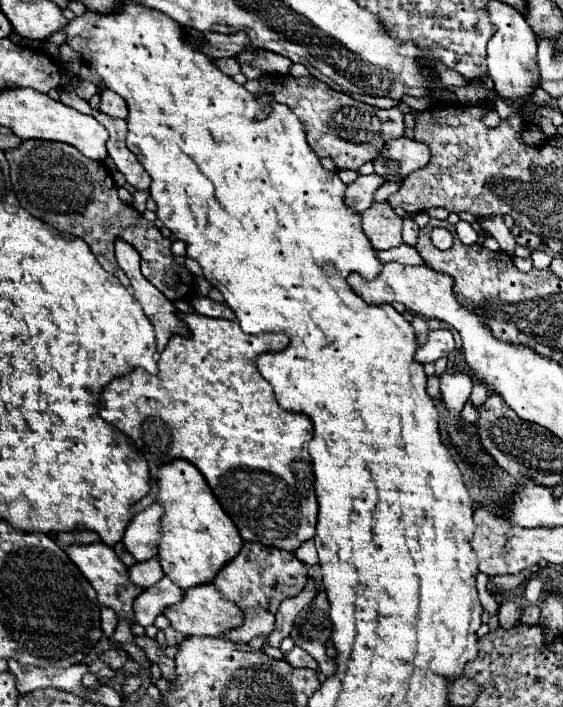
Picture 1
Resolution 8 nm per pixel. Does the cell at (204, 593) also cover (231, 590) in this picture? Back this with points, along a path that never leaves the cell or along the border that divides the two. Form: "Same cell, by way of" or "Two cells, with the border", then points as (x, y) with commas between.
Two cells, with the border (212, 582), (216, 590), (228, 602), (235, 604), (243, 612), (243, 624), (240, 627), (224, 632), (220, 637)

